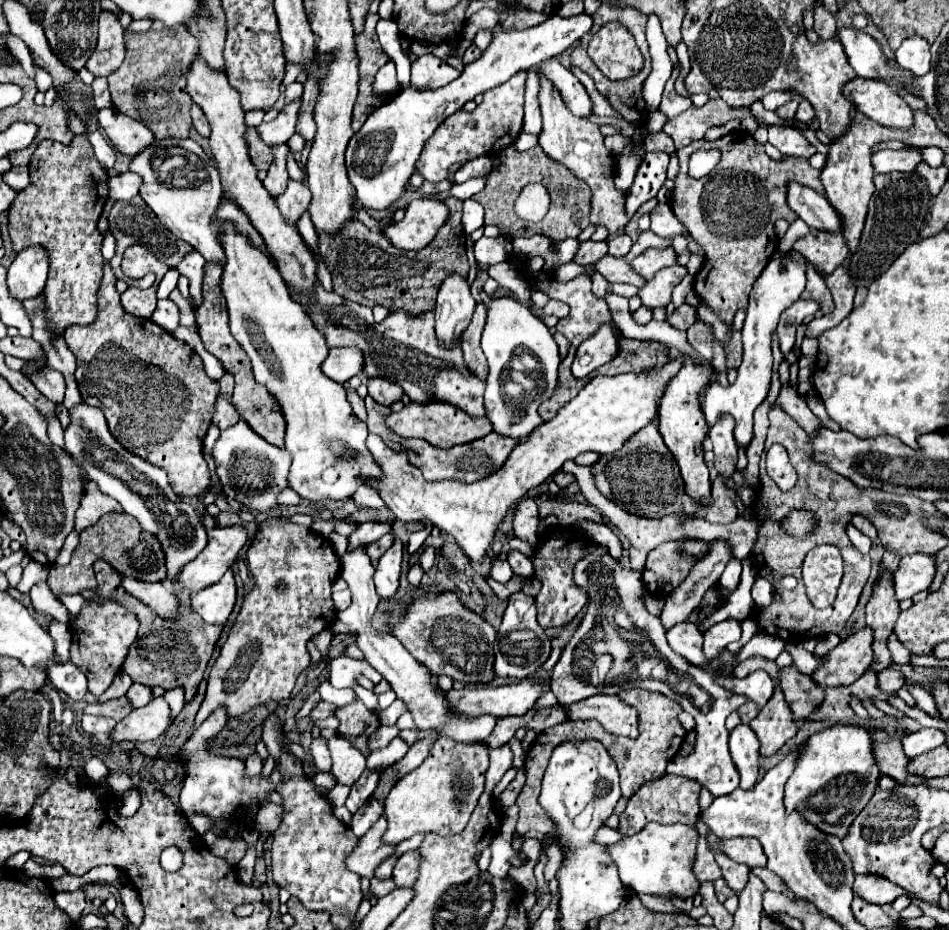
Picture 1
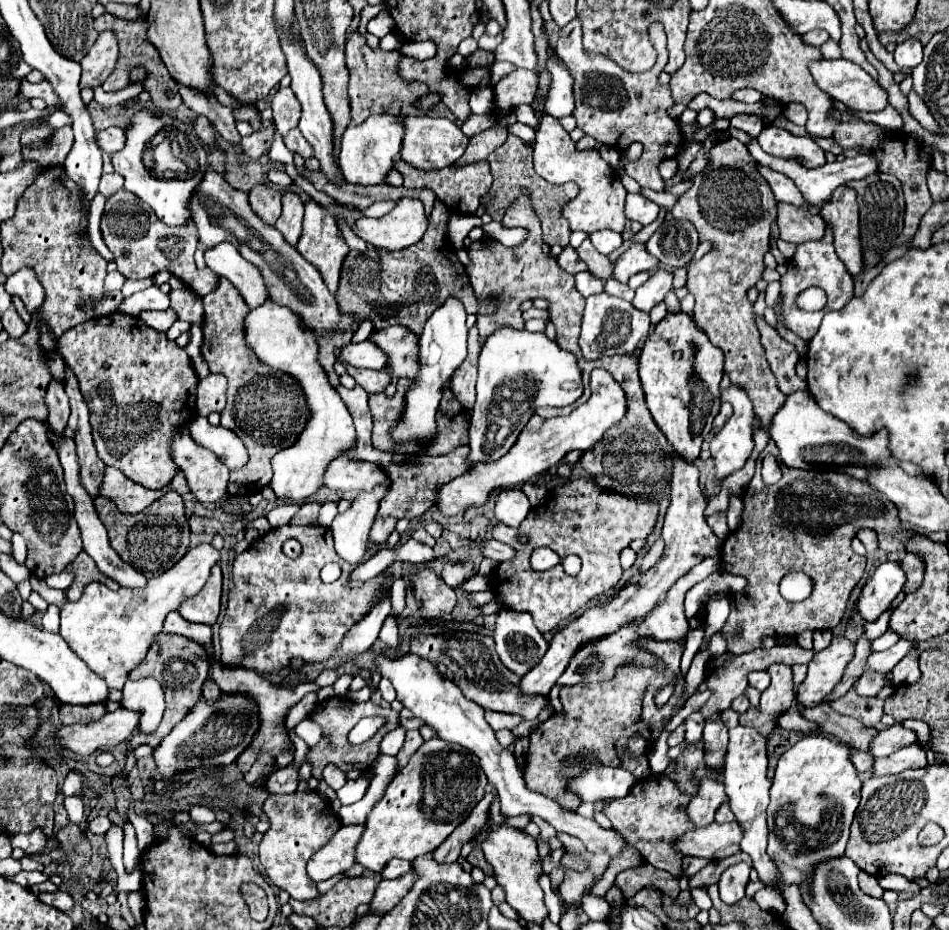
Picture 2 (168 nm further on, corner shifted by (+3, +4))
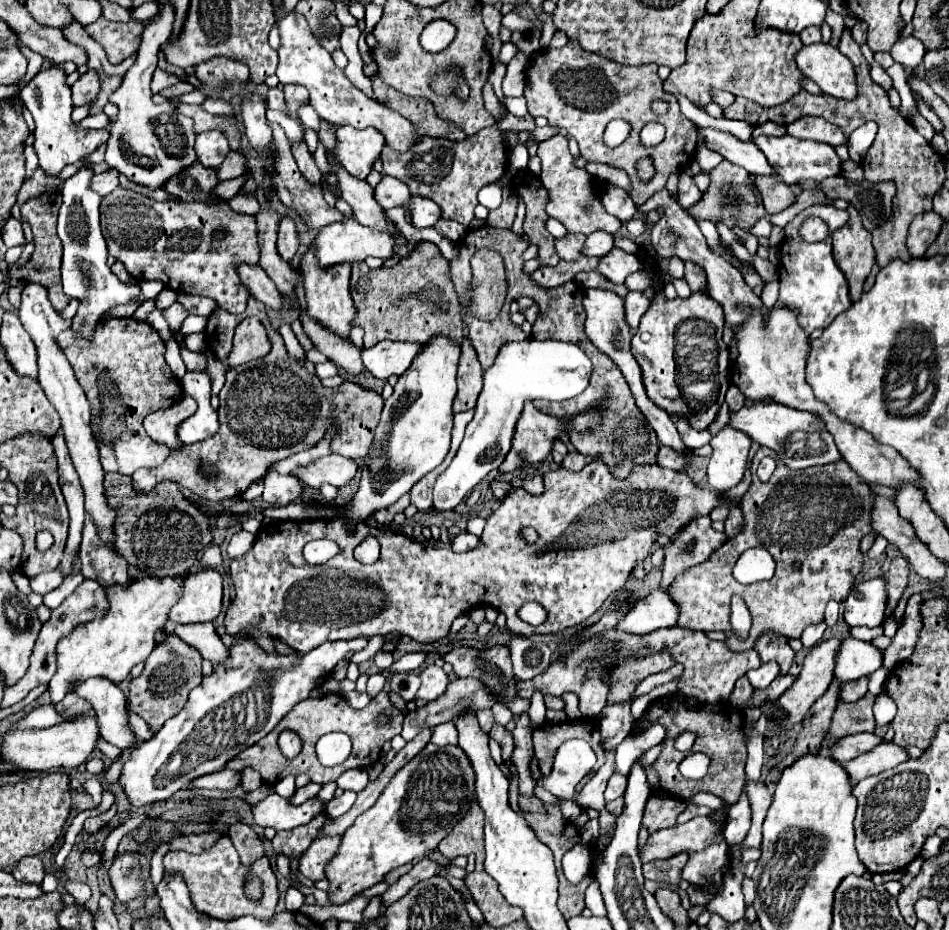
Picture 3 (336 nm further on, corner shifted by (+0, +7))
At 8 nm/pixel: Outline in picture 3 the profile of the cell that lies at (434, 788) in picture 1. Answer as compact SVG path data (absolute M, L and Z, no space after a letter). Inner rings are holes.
M428 742L416 758L396 772L378 802L344 832L338 854L326 866L330 900L344 904L358 892L382 882L390 870L436 850L438 842L470 810L474 798L476 774L466 752L458 744L436 746Z

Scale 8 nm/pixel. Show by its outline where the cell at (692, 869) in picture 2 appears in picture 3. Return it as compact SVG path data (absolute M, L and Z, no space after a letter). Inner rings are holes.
M682 852L678 856L672 856L672 858L666 858L666 860L652 860L652 862L646 862L642 866L644 870L644 878L650 878L650 880L660 880L662 884L678 884L682 878L682 868L686 866L688 862L688 854Z

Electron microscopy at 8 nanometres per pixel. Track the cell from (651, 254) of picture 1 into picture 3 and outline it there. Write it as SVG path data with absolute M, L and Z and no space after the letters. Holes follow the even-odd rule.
M614 248L610 254L606 254L602 258L596 272L604 274L614 284L624 284L626 276L636 270L642 270L642 266L644 266L644 262L636 254L628 254L620 248Z

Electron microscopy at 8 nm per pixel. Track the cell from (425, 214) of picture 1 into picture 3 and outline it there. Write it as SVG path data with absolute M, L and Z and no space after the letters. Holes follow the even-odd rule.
M346 218L342 222L334 222L330 226L324 226L320 234L314 240L320 266L332 266L340 262L358 262L366 256L378 256L378 258L392 258L396 254L398 238L392 238L386 230L376 230L370 226L364 226L356 222L356 218Z

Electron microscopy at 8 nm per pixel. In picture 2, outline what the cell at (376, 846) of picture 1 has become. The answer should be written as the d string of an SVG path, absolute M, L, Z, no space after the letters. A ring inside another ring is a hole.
M363 825L341 827L327 845L323 845L307 863L307 875L313 881L325 881L355 865L355 845L363 833Z

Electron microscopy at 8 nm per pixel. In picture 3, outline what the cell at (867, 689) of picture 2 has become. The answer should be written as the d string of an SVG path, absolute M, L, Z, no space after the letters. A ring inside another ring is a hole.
M858 678L856 682L846 682L840 692L842 702L856 702L858 698L866 696L868 692L868 678Z

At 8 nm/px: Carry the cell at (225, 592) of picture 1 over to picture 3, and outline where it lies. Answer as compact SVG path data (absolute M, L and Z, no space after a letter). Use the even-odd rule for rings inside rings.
M214 568L190 574L184 582L180 602L170 610L170 620L176 624L210 622L222 608L222 574Z

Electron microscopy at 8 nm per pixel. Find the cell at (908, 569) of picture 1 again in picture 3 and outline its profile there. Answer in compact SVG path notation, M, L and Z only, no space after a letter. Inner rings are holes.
M872 578L856 584L844 602L844 620L850 626L880 626L886 616L886 578Z

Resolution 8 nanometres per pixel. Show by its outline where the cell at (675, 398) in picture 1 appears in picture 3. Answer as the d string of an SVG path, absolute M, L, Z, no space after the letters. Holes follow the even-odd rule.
M658 286L656 290L658 294L652 300L650 310L640 320L638 332L632 338L632 354L642 368L642 380L646 386L646 394L658 408L666 410L670 416L686 418L692 426L708 426L716 418L720 406L724 404L722 382L724 382L724 390L728 390L730 386L728 346L722 340L724 312L720 310L720 304L716 300L712 300L710 296L702 292L694 292L688 300L682 300L682 298L666 300Z

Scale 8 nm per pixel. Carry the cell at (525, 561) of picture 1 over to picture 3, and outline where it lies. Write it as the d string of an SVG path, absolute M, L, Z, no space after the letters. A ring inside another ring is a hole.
M462 532L462 534L456 534L452 538L452 550L454 552L470 552L474 548L478 548L478 536L474 536L474 534Z

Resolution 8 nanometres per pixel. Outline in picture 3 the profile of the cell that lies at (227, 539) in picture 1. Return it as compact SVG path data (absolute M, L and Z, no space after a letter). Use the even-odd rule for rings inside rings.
M186 574L172 578L142 578L130 582L128 586L106 586L104 592L110 604L108 612L102 618L78 624L58 642L58 670L48 684L52 700L60 702L68 692L72 692L72 682L76 682L76 678L104 676L116 684L124 682L130 670L136 664L144 662L154 650L156 634L166 626L172 606L180 600L184 592L184 580Z

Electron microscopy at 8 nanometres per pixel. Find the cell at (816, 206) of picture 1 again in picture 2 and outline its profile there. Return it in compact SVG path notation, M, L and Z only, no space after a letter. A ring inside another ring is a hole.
M755 163L755 169L761 173L761 177L769 183L769 187L773 189L773 195L777 201L783 201L783 203L793 203L793 205L801 205L801 207L807 207L803 197L801 197L801 191L795 187L795 183L785 177L783 173L777 173L773 171L771 167L763 167L759 163Z

